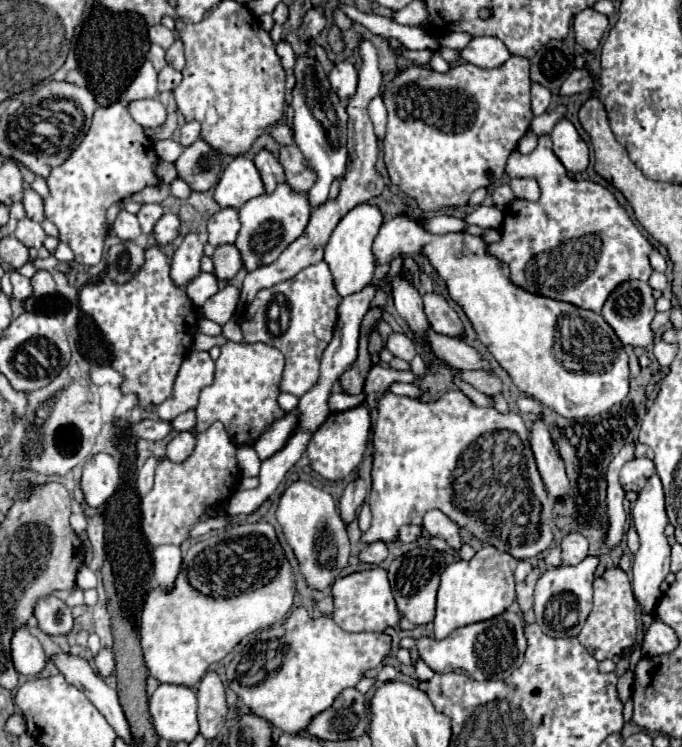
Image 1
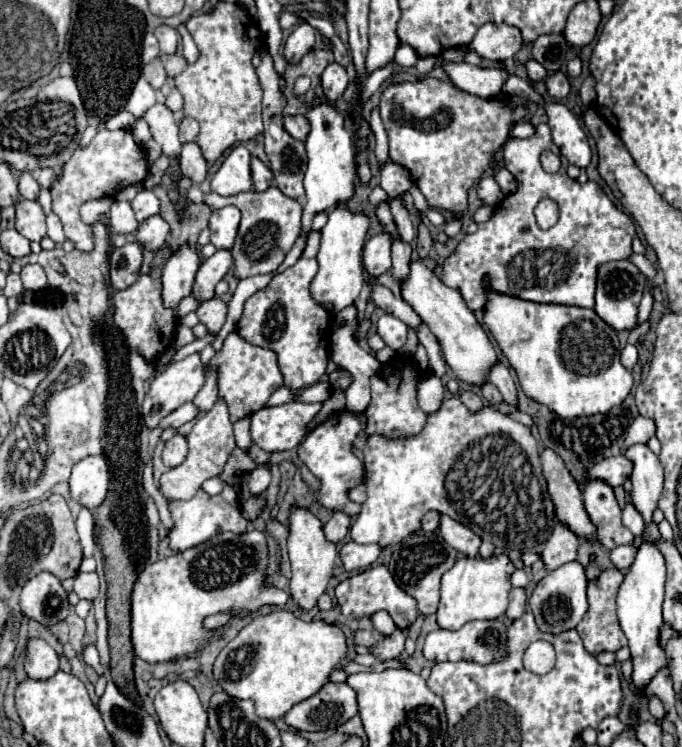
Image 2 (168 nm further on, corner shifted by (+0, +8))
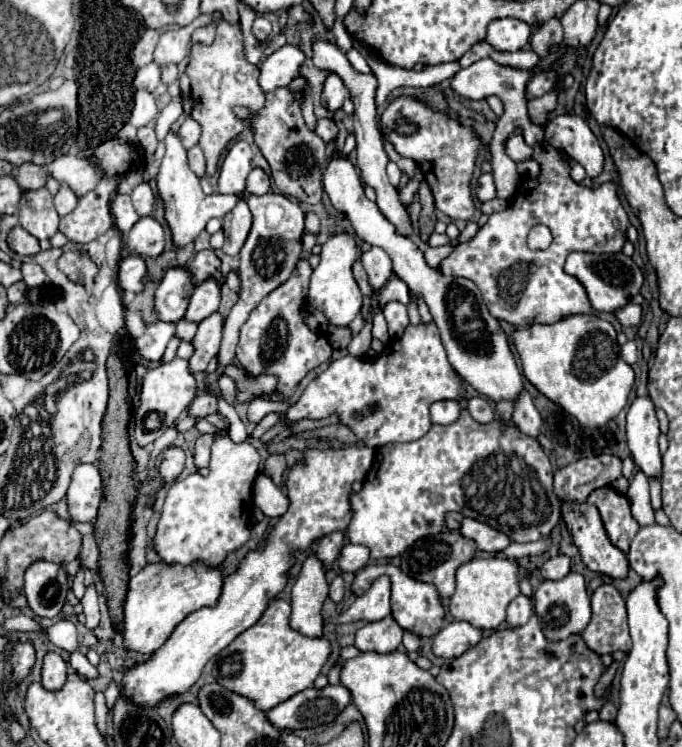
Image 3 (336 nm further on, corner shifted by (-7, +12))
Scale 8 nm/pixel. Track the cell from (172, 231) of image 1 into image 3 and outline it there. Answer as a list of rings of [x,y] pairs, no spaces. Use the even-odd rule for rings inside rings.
[[[145,216],[141,218],[127,234],[125,238],[125,246],[131,254],[137,254],[137,256],[151,256],[151,258],[157,258],[161,252],[163,252],[163,242],[165,242],[165,232],[163,232],[163,226],[153,220],[151,216]]]

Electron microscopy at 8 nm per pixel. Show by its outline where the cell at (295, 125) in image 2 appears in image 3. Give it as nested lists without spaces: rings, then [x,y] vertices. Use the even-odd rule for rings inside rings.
[[[323,118],[323,120],[319,120],[315,134],[317,134],[323,142],[335,142],[337,136],[339,136],[339,128],[337,128],[337,124],[335,124],[331,118]]]

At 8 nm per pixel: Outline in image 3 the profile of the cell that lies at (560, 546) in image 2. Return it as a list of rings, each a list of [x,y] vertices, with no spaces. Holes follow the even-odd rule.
[[[559,554],[555,558],[549,558],[543,566],[541,566],[541,578],[543,580],[561,580],[563,576],[567,576],[567,572],[571,570],[571,562],[565,554]]]

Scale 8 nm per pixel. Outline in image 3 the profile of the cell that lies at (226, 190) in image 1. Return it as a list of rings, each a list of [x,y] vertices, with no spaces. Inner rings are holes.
[[[237,140],[227,152],[219,170],[219,194],[243,194],[247,174],[251,172],[251,148],[245,140]]]

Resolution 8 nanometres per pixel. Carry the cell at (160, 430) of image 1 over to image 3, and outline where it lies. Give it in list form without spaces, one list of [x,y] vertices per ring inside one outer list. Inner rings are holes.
[[[207,392],[199,394],[193,400],[191,410],[189,410],[191,416],[209,416],[209,414],[215,414],[215,412],[217,412],[217,398],[211,396],[211,394],[207,394]]]

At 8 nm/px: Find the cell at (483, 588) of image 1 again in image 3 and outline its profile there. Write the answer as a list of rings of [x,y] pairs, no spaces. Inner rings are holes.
[[[473,558],[457,570],[457,590],[449,602],[449,614],[481,630],[495,630],[505,620],[509,602],[519,596],[519,566],[507,558]]]

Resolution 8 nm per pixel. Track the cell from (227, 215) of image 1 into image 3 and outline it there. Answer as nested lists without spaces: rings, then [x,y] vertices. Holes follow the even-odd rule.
[[[241,200],[225,218],[223,218],[223,232],[225,232],[225,246],[223,252],[229,256],[237,256],[241,246],[247,240],[251,230],[251,212],[245,200]]]

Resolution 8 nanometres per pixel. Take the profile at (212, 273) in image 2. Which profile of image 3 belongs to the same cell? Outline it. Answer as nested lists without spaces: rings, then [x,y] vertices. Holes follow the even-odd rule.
[[[205,280],[199,284],[191,296],[185,320],[187,322],[203,322],[207,316],[211,316],[219,308],[219,298],[221,298],[221,288],[215,280]]]

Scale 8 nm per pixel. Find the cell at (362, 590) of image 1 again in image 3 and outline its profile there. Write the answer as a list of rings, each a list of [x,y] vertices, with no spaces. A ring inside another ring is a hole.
[[[371,564],[371,566],[365,566],[363,570],[357,572],[355,582],[353,582],[353,592],[357,596],[365,594],[371,588],[373,580],[377,580],[383,574],[387,574],[391,578],[391,616],[395,618],[395,622],[403,630],[409,630],[417,636],[435,636],[445,624],[445,608],[443,608],[439,592],[435,592],[433,584],[427,584],[421,580],[411,580],[411,576],[403,574],[393,564]]]

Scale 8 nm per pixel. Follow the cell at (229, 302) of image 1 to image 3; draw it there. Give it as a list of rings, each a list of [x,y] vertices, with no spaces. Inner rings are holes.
[[[219,312],[211,314],[207,320],[203,320],[197,328],[197,334],[193,336],[193,354],[189,358],[189,368],[191,372],[203,372],[211,358],[217,356],[219,344],[221,344],[221,334],[223,334],[223,318]]]

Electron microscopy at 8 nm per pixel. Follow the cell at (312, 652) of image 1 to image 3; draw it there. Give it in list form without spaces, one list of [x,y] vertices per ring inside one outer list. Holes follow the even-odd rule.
[[[277,598],[263,612],[259,622],[237,636],[217,658],[213,666],[213,678],[223,688],[253,700],[255,708],[267,712],[273,706],[285,702],[305,688],[313,688],[313,680],[319,676],[323,664],[329,658],[331,646],[325,638],[307,638],[289,626],[291,606]]]

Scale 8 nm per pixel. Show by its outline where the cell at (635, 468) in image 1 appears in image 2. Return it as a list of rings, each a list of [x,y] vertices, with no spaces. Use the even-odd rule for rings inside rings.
[[[620,454],[614,458],[606,458],[602,462],[598,462],[594,468],[588,470],[588,480],[594,478],[602,478],[604,482],[608,482],[610,486],[622,486],[632,474],[632,462]]]

